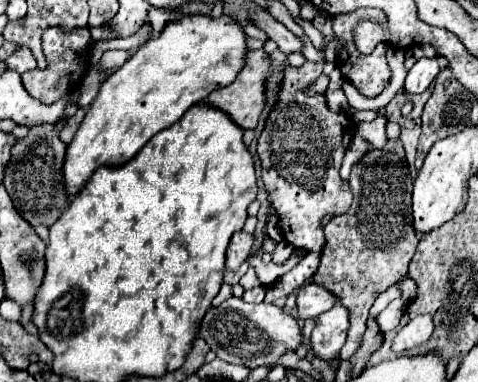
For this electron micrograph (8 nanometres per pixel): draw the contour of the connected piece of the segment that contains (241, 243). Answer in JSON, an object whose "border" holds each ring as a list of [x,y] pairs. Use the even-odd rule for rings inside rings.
{"border":[[[245,231],[235,233],[231,237],[229,247],[227,247],[227,263],[225,263],[225,269],[227,271],[237,271],[241,267],[241,263],[249,257],[251,247],[253,247],[253,235],[249,235]]]}

